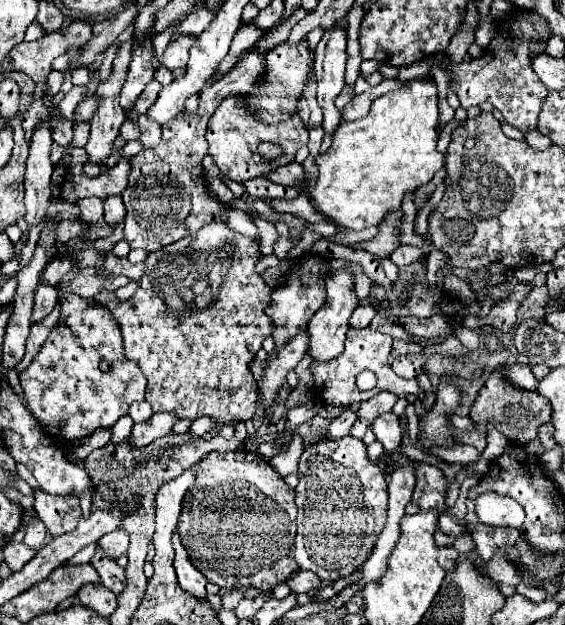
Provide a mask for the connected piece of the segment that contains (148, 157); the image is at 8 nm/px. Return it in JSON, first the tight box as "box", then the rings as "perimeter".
{"box":[121,53,263,253],"perimeter":[[[261,53],[247,55],[245,61],[241,61],[221,81],[213,83],[199,95],[199,109],[193,119],[179,113],[175,121],[163,125],[163,137],[155,149],[147,149],[131,159],[129,183],[121,195],[127,209],[123,233],[131,249],[145,249],[149,253],[159,251],[175,243],[177,239],[195,235],[201,227],[213,221],[223,221],[231,231],[247,235],[251,239],[259,239],[251,213],[225,207],[223,203],[219,203],[215,197],[209,195],[205,187],[201,159],[207,155],[207,139],[205,139],[207,121],[211,119],[219,103],[229,95],[251,91],[253,83],[261,75],[263,75],[263,55]]]}

